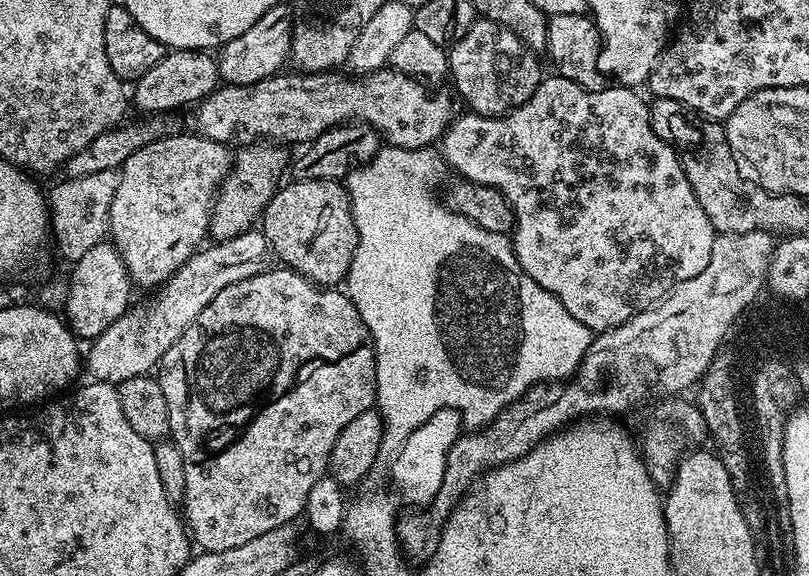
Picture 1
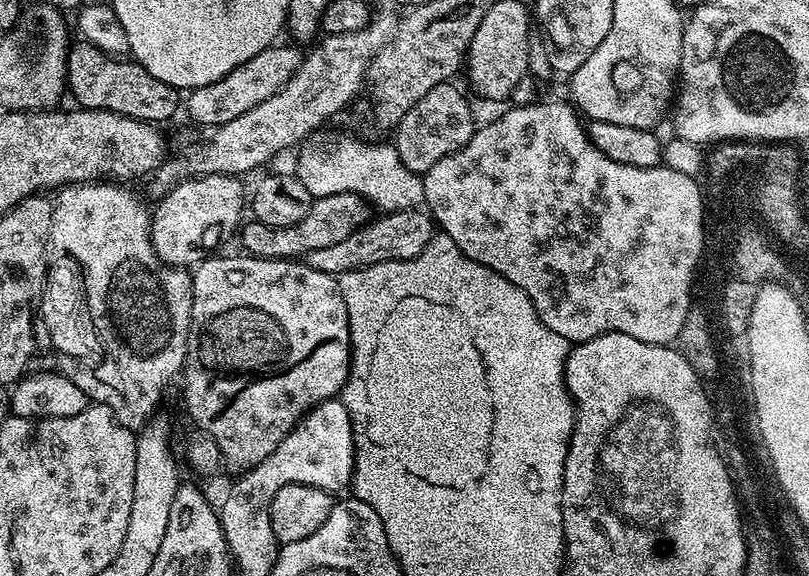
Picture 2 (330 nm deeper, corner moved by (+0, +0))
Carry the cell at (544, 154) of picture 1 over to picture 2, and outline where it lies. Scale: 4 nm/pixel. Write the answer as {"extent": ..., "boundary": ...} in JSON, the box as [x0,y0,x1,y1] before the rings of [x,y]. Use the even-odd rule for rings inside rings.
{"extent":[423,100,706,345],"boundary":[[[548,100],[545,104],[537,102],[512,106],[509,107],[509,112],[502,113],[497,120],[492,120],[489,124],[481,123],[466,146],[442,158],[442,162],[434,162],[434,166],[423,173],[424,204],[439,231],[449,236],[458,250],[462,250],[462,254],[518,286],[518,290],[522,290],[530,298],[540,321],[550,326],[554,334],[562,334],[562,338],[573,345],[598,338],[607,332],[630,334],[630,338],[638,338],[638,342],[671,345],[678,340],[679,332],[686,322],[684,308],[688,308],[688,275],[691,273],[694,255],[700,253],[700,232],[706,228],[704,196],[696,185],[697,177],[678,174],[678,170],[663,166],[622,166],[622,162],[606,158],[606,154],[602,154],[602,150],[598,150],[598,146],[594,146],[594,142],[588,137],[588,129],[581,113],[571,103],[568,104],[563,104],[560,100]]]}

